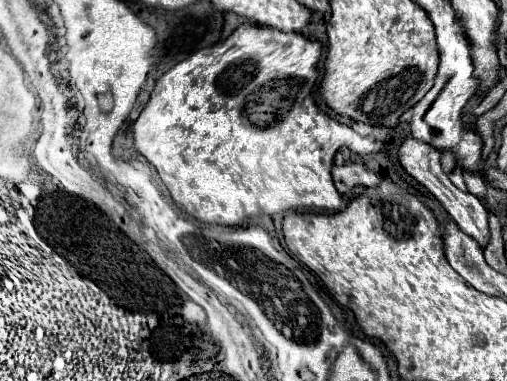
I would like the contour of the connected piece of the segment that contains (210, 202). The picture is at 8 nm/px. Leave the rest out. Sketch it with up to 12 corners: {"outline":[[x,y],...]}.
{"outline":[[242,24],[132,124],[182,212],[340,210],[322,44]]}

